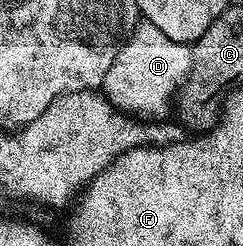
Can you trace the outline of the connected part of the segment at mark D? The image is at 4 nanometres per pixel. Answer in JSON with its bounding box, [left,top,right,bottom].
[100,21,193,121]

